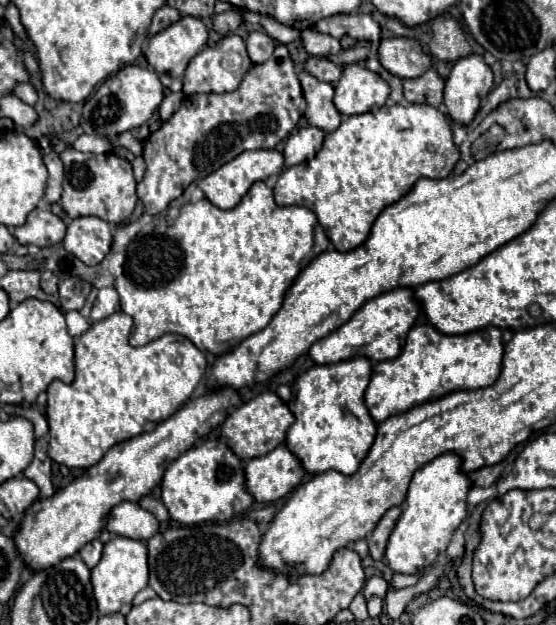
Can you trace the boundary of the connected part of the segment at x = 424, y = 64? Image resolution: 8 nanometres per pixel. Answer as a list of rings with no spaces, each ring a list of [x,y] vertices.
[[[387,38],[379,46],[379,62],[397,78],[417,78],[433,66],[433,56],[423,52],[419,40]]]

